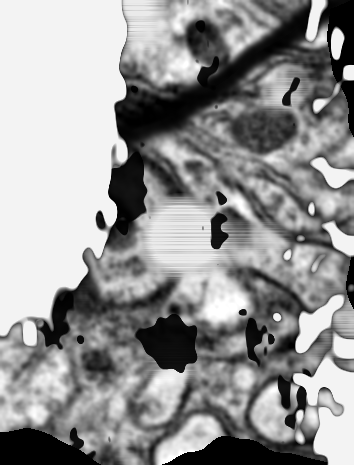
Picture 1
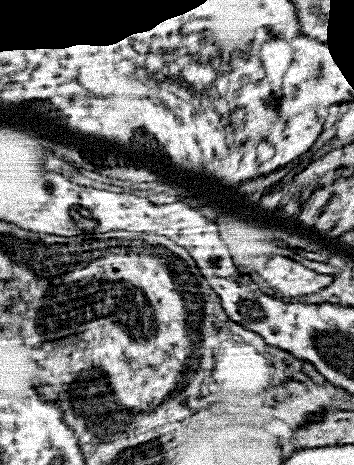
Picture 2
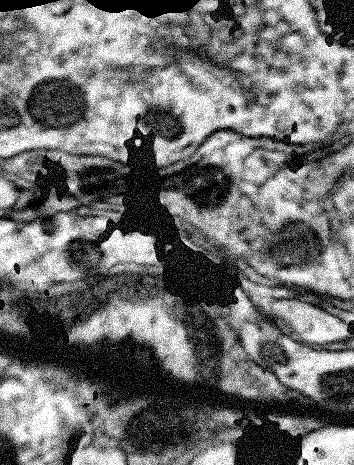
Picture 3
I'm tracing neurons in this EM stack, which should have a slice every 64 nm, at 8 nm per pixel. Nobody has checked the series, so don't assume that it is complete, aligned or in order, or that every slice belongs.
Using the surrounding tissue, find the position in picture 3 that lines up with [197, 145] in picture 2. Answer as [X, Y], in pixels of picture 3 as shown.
[213, 104]

